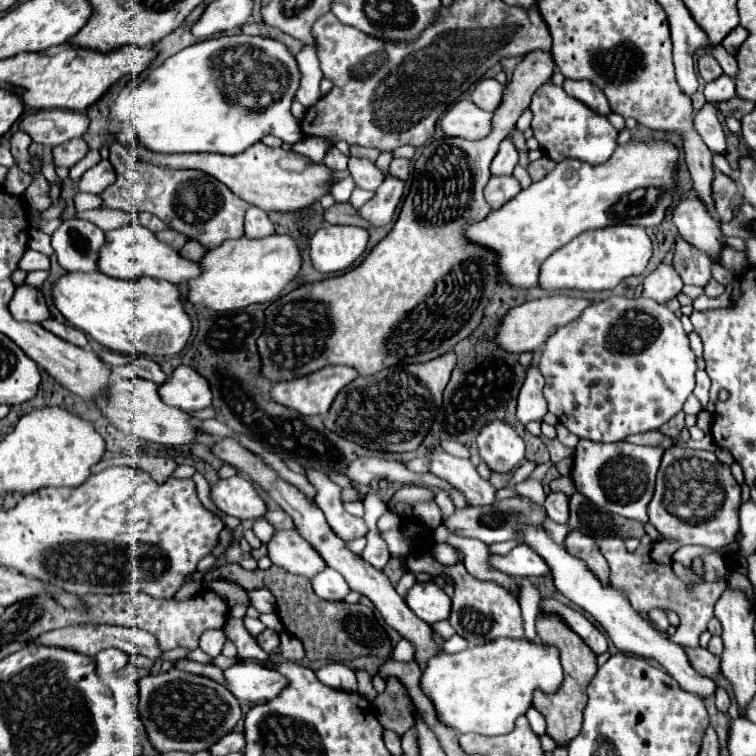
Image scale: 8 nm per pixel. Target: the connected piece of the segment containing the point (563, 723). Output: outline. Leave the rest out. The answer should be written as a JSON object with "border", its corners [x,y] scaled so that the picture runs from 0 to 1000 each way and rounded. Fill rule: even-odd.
{"border":[[[714,808],[712,819],[709,819],[709,832],[712,832],[714,851],[720,851],[725,856],[735,856],[741,861],[746,901],[743,901],[741,911],[735,917],[728,917],[728,919],[722,919],[712,911],[706,917],[706,935],[722,948],[725,972],[733,980],[738,980],[738,985],[749,985],[754,980],[754,975],[765,972],[770,964],[770,940],[772,940],[772,933],[778,925],[775,909],[778,909],[780,898],[788,893],[788,866],[735,811],[717,811]]]}

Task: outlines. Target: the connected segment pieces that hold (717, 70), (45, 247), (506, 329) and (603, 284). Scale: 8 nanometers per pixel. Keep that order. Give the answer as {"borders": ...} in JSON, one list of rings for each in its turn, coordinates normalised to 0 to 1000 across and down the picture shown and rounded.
{"borders":[[[[931,73],[931,75],[923,78],[923,97],[926,97],[926,102],[929,102],[931,107],[944,107],[944,104],[950,104],[958,94],[955,94],[955,89],[950,86],[950,81],[947,81],[944,75]]],[[[42,303],[42,306],[40,306],[40,321],[37,321],[37,327],[45,329],[45,332],[58,335],[58,337],[63,337],[63,340],[71,335],[71,329],[69,329],[69,324],[66,324],[66,311],[61,311],[61,308],[50,306],[50,303]]],[[[733,390],[733,393],[717,393],[706,398],[696,398],[685,406],[677,406],[656,430],[656,443],[651,454],[656,454],[669,467],[696,467],[696,464],[712,464],[720,459],[722,448],[743,430],[751,430],[759,425],[772,406],[780,401],[767,393],[749,393],[749,390]]],[[[812,298],[772,306],[743,329],[733,332],[714,356],[712,380],[720,385],[802,385],[823,369],[849,364],[862,340],[862,321],[852,303],[841,298]]]]}

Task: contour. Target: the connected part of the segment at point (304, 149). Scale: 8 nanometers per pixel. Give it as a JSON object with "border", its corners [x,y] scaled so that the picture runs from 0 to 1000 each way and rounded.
{"border":[[[399,181],[389,194],[386,194],[386,200],[392,200],[392,202],[397,202],[397,205],[405,205],[407,210],[413,210],[413,213],[426,213],[429,210],[429,205],[431,205],[431,200],[434,200],[434,194],[437,194],[439,189],[434,187],[434,184],[426,184],[426,181]]]}

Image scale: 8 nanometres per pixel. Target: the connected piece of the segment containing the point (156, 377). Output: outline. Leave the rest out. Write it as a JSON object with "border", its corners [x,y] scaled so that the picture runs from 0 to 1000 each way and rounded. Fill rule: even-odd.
{"border":[[[177,472],[175,480],[161,483],[161,485],[146,483],[146,488],[148,488],[151,496],[164,499],[164,501],[180,501],[180,499],[188,499],[188,501],[198,501],[198,504],[204,504],[206,509],[214,509],[214,507],[220,504],[217,491],[214,491],[212,483],[204,480],[201,475],[185,475],[185,472]]]}

